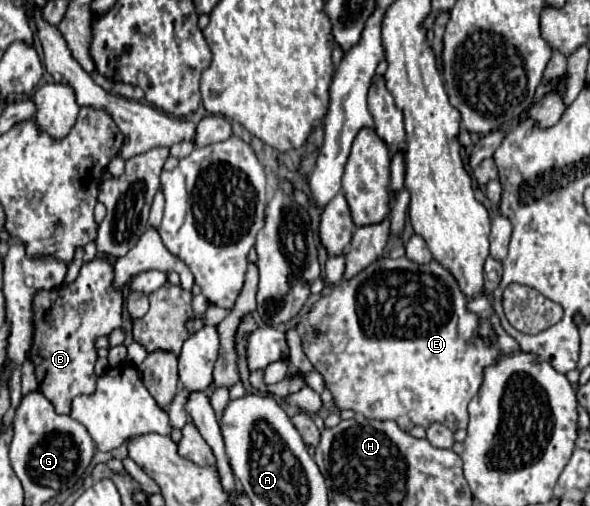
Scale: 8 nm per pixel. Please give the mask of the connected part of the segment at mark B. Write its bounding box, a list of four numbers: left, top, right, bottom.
[29,258,123,414]

